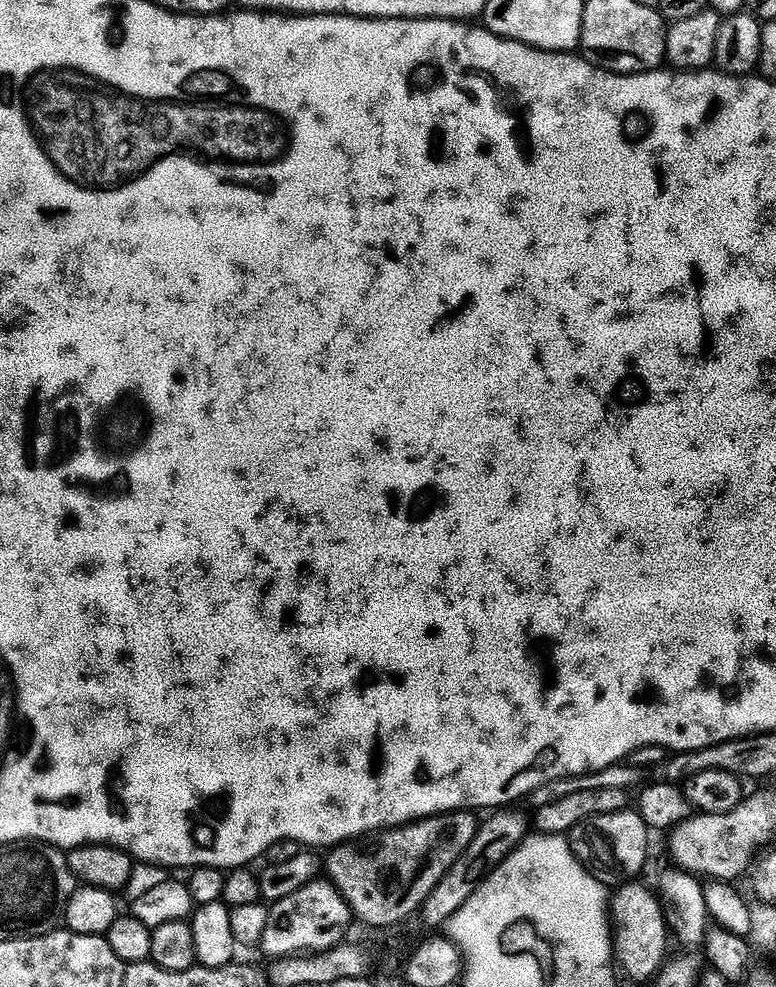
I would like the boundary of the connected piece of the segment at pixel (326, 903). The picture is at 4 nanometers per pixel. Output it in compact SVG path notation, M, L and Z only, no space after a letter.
M318 878L302 886L298 894L290 894L290 898L282 898L271 905L266 934L262 934L258 948L272 956L270 958L329 953L347 941L352 924L354 925L352 910L343 894L327 879Z

